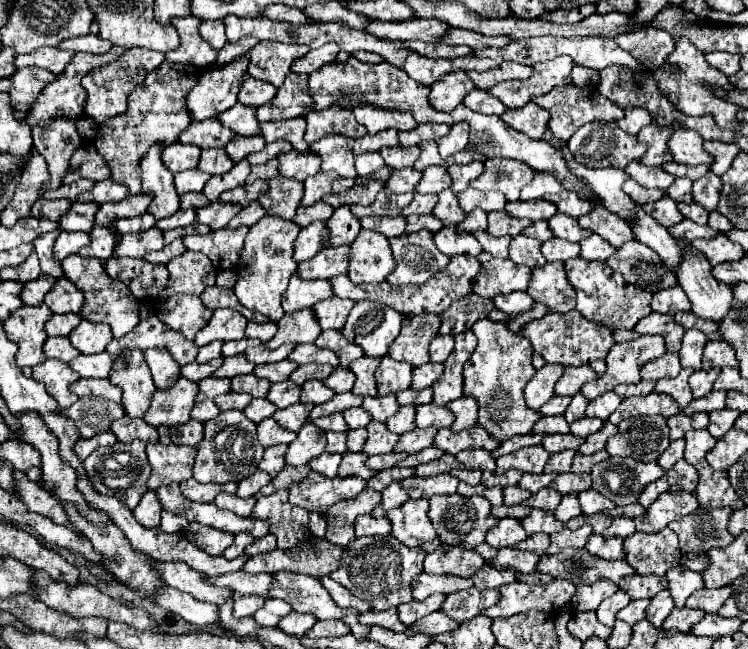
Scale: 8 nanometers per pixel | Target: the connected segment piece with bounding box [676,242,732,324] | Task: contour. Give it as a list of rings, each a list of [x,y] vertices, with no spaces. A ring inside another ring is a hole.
[[[680,242],[680,246],[684,246],[684,252],[688,254],[688,262],[680,266],[680,274],[676,274],[676,278],[692,302],[692,312],[720,324],[730,312],[732,290],[712,278],[712,266],[698,254],[692,254],[686,242]]]

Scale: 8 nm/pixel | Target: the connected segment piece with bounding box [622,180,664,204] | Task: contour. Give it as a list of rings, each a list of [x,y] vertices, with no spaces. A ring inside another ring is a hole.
[[[632,180],[624,182],[622,190],[624,190],[624,192],[626,192],[626,194],[636,202],[636,204],[656,202],[656,200],[660,200],[660,198],[664,196],[664,192],[662,192],[662,190],[644,190],[642,186],[636,186],[636,182],[632,182]]]

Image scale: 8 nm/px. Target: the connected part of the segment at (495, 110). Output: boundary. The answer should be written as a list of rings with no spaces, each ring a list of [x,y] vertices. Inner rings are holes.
[[[472,90],[472,94],[464,98],[464,106],[480,114],[496,114],[496,116],[502,116],[508,110],[498,98],[492,98],[492,94],[488,94],[486,90]]]

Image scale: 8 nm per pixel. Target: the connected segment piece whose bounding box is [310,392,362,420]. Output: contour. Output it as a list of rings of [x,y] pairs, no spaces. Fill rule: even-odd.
[[[346,392],[346,394],[334,394],[334,398],[330,398],[328,402],[324,404],[318,404],[312,408],[310,412],[310,420],[316,420],[320,416],[330,416],[334,412],[344,412],[348,408],[354,408],[354,406],[360,406],[362,404],[362,398],[352,394],[352,392]]]

